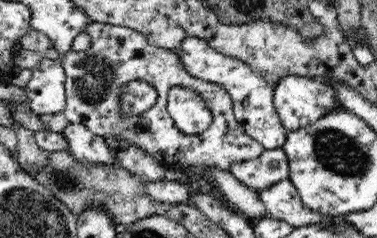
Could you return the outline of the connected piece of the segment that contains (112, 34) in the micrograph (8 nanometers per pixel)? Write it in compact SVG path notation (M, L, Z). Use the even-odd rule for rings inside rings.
M92 22L86 26L86 34L90 36L92 45L86 51L70 51L60 57L61 64L65 69L65 105L60 111L58 119L71 124L81 124L88 128L94 135L100 137L113 137L119 141L127 141L134 147L139 147L145 151L150 157L154 157L165 169L172 168L202 168L207 171L210 167L215 169L230 169L232 163L244 161L245 159L256 159L260 157L265 150L264 146L250 137L237 122L235 118L234 105L231 95L217 83L207 81L194 81L194 76L186 77L186 73L182 73L182 69L178 69L178 61L174 61L174 51L168 49L155 48L148 44L147 38L142 36L135 29L127 28L119 25L103 24ZM141 79L149 83L157 91L157 102L148 111L133 116L120 116L120 104L118 97L122 95L122 91L126 89L126 85L130 81ZM174 87L182 87L191 89L195 95L202 96L202 101L206 104L207 111L211 112L211 123L206 131L198 134L182 133L173 122L173 118L168 112L168 97L171 89Z

